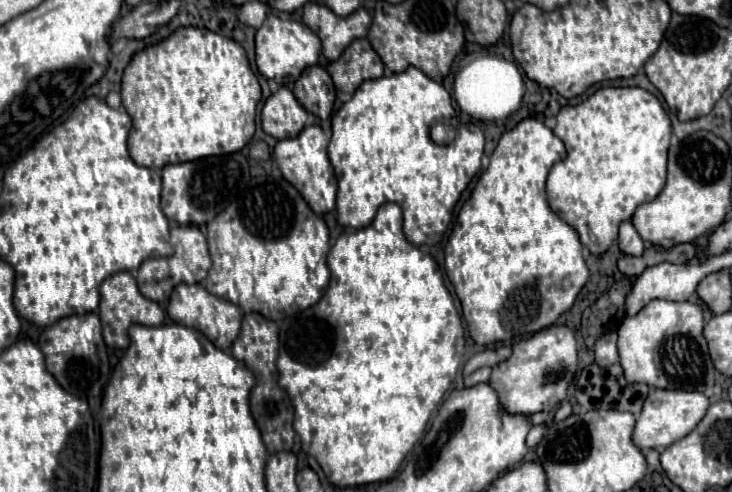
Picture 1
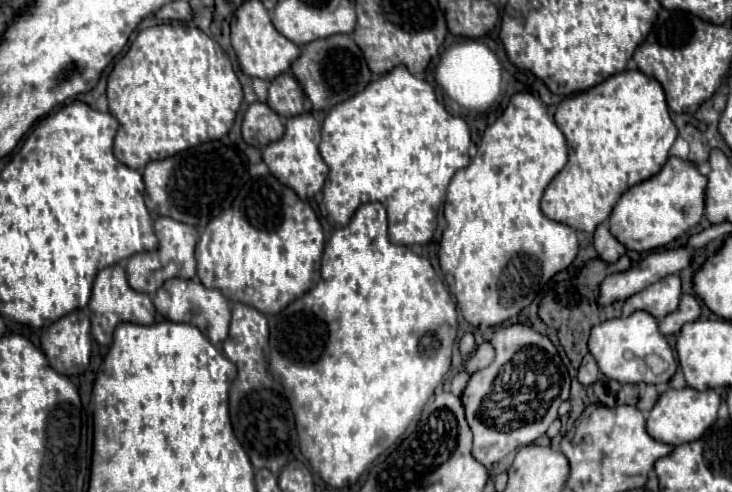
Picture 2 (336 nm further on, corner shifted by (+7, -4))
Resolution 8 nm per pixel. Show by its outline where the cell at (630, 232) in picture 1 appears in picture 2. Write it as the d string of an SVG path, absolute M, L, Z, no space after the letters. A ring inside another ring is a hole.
M601 223L597 225L595 233L593 233L593 245L597 255L605 261L605 263L615 263L619 257L623 257L627 253L627 249L609 233L609 223Z

